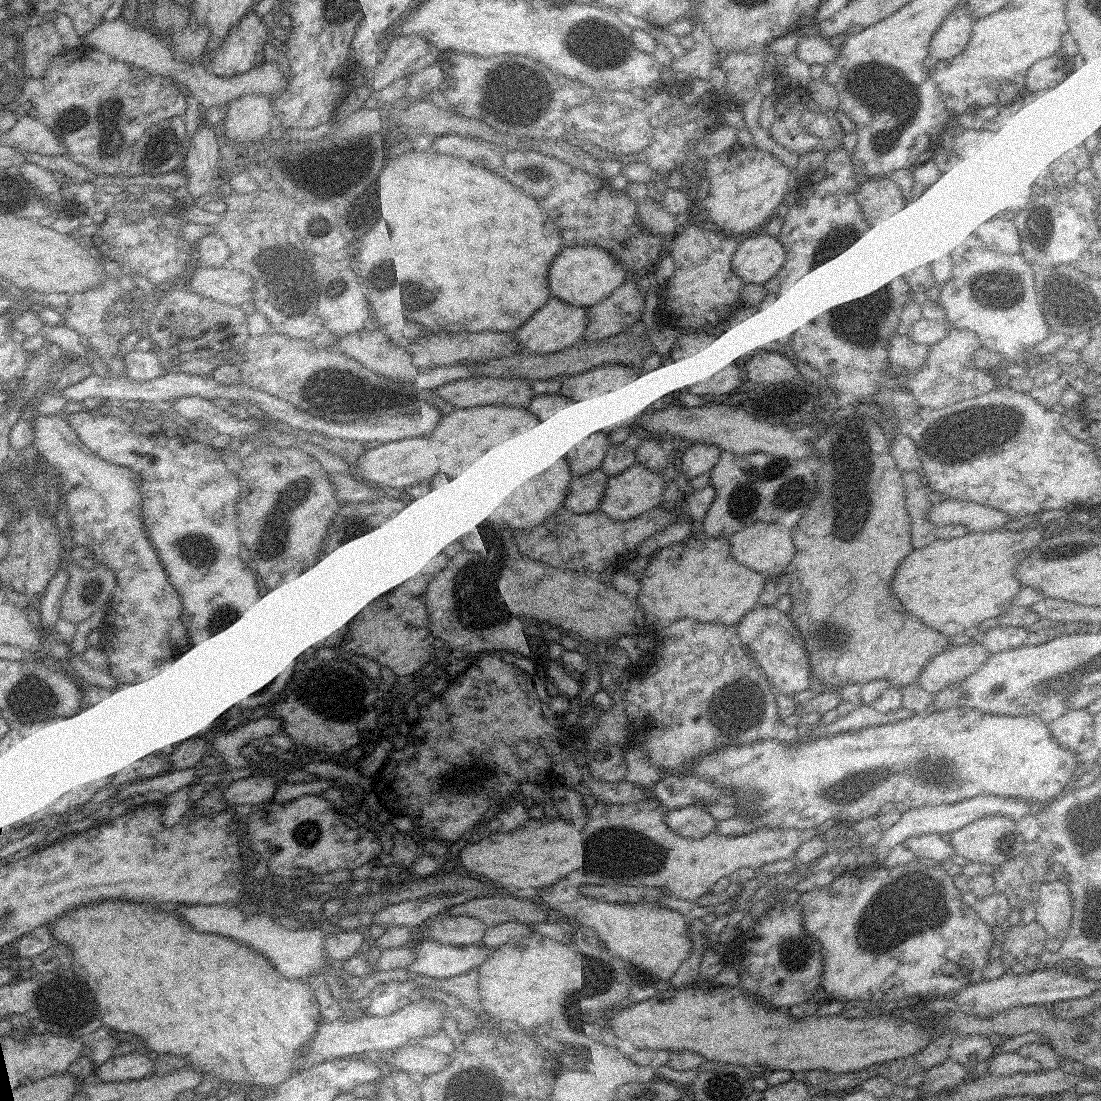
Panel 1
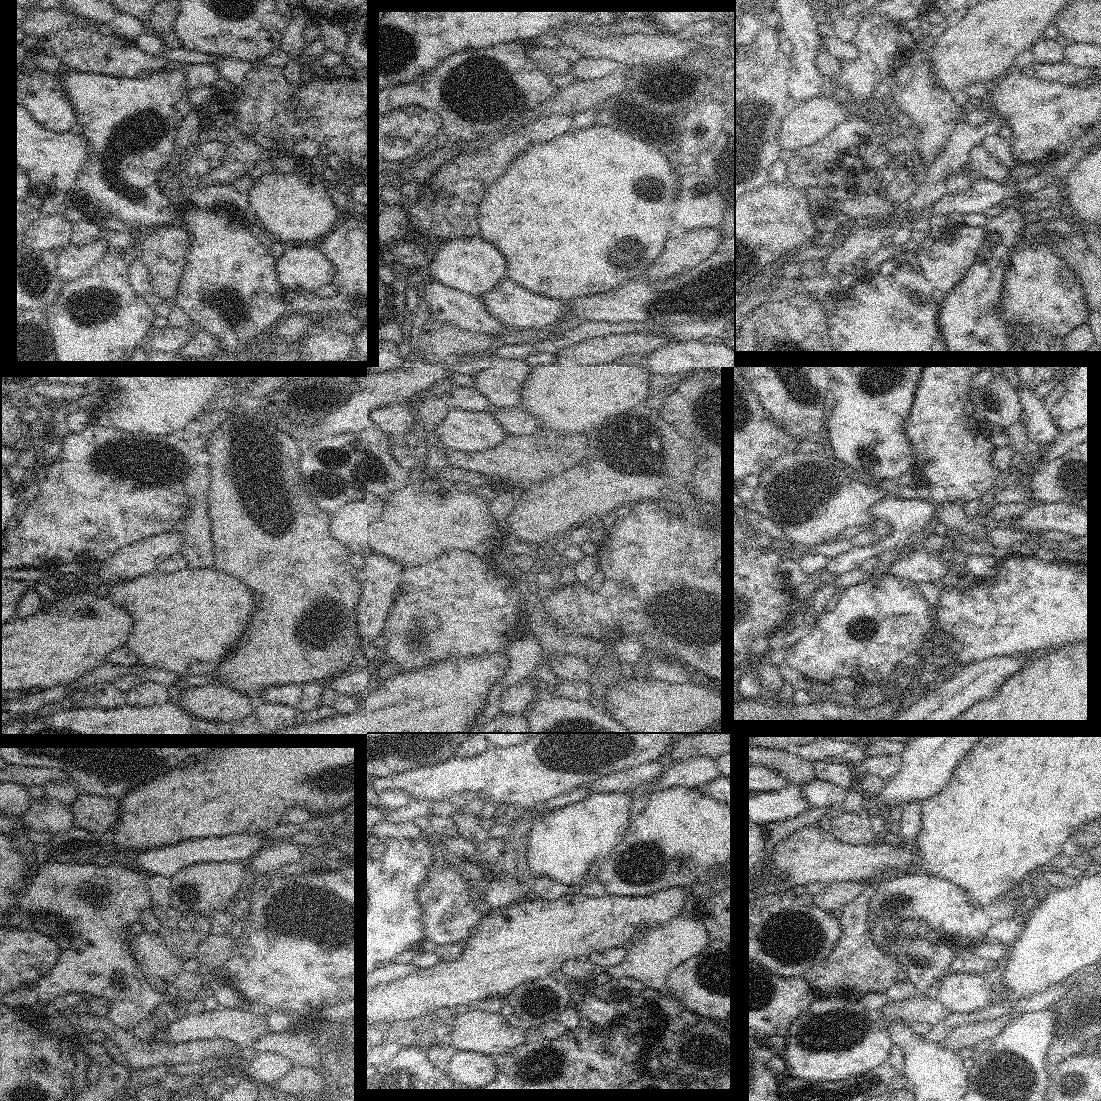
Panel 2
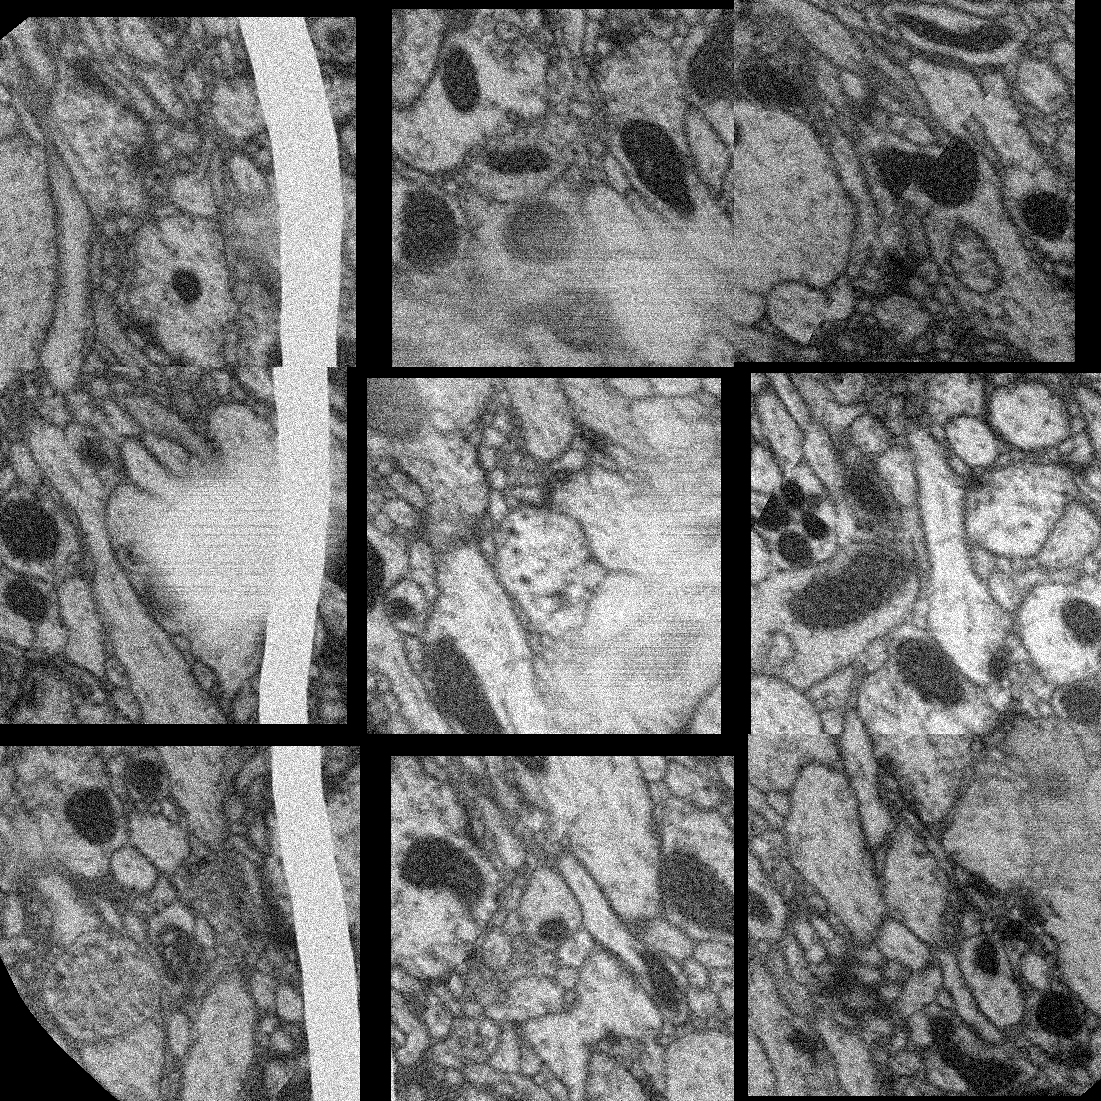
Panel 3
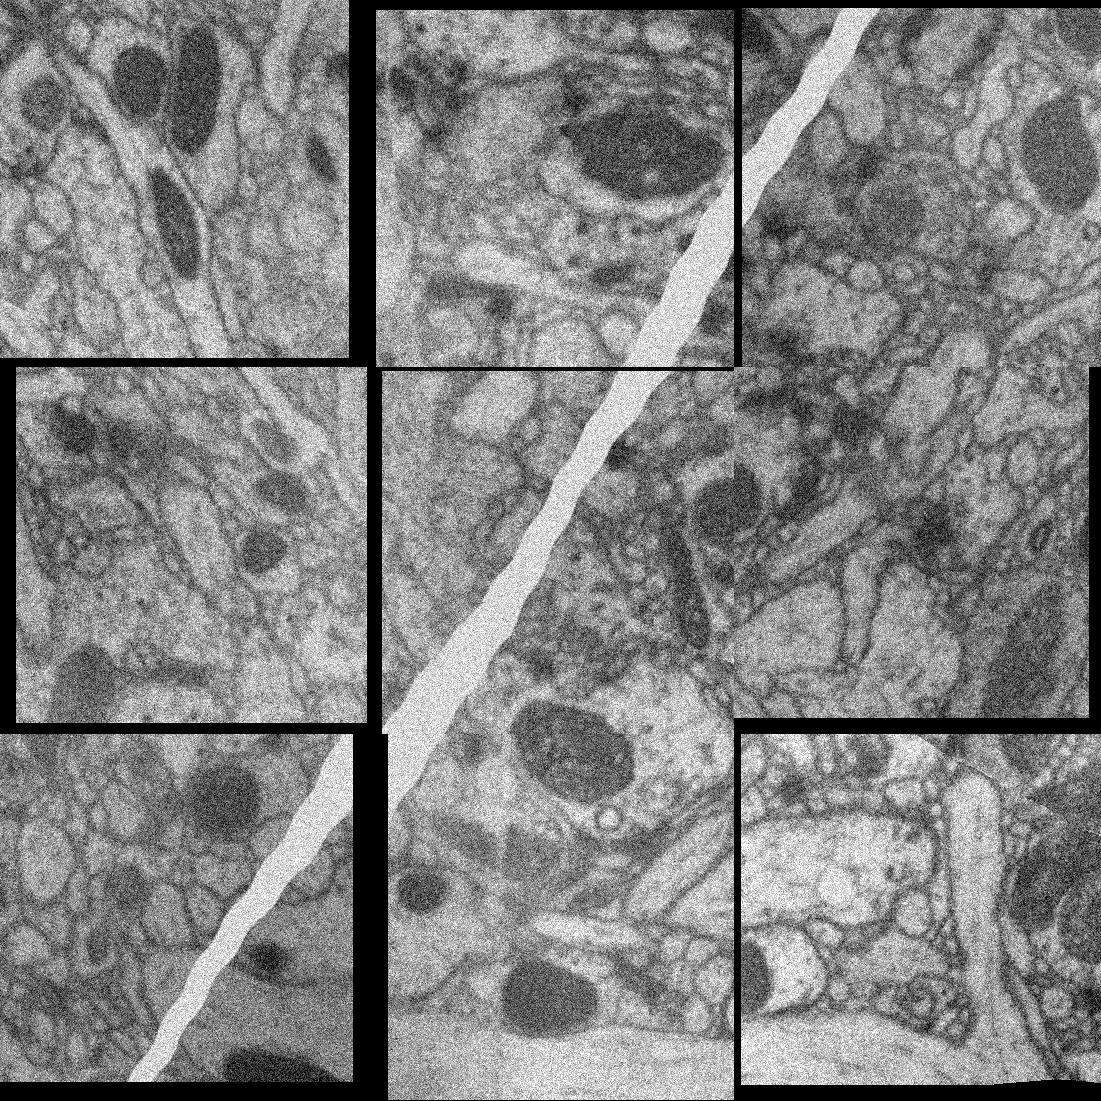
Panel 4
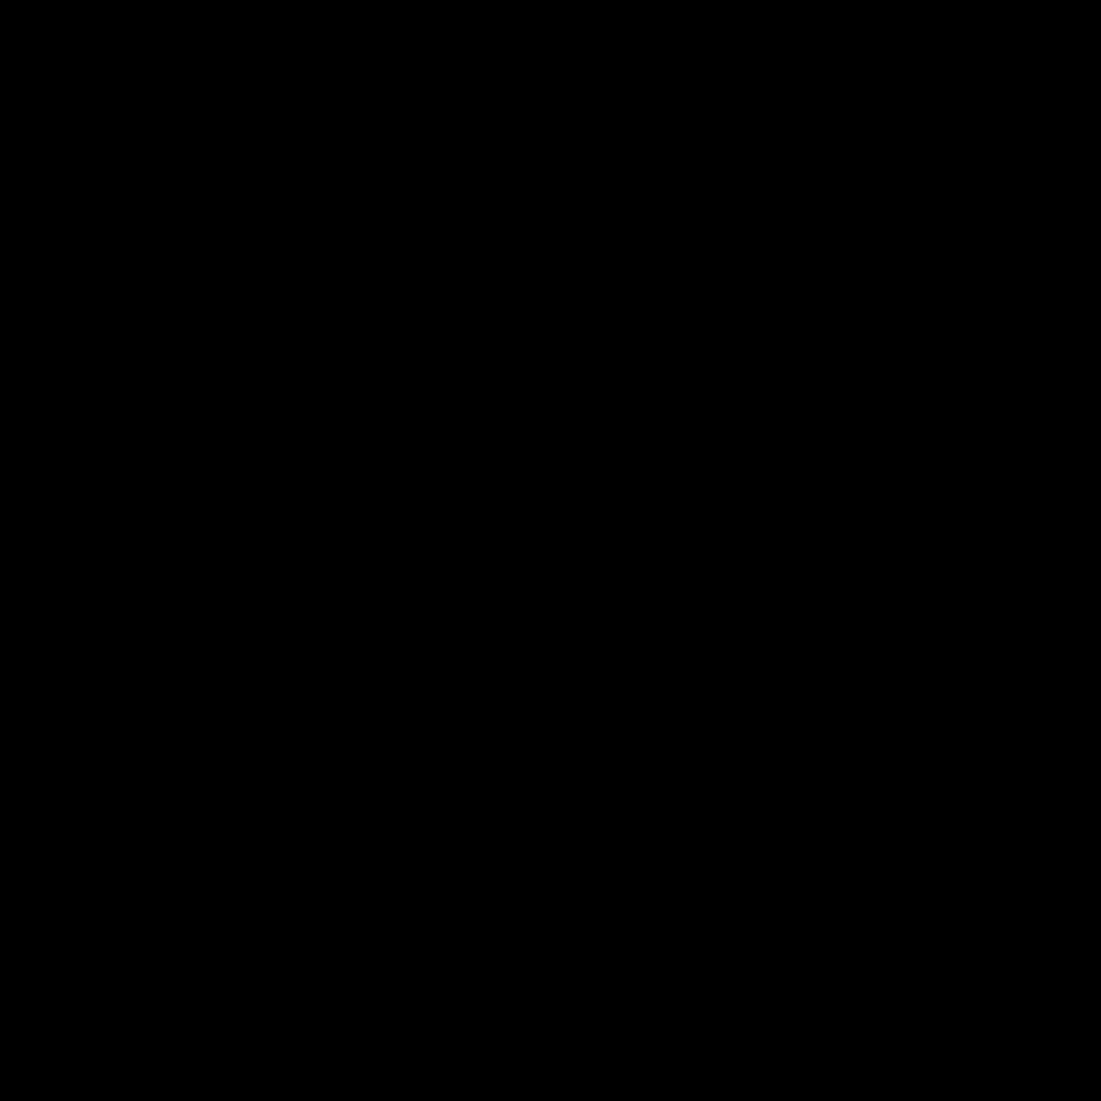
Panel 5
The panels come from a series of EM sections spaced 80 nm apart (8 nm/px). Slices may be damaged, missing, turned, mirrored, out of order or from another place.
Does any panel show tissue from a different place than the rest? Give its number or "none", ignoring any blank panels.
4

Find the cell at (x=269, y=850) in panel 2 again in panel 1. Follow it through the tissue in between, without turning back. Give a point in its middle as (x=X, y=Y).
(x=939, y=848)

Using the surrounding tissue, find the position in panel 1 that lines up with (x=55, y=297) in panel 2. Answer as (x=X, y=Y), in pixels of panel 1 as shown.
(x=1024, y=264)

